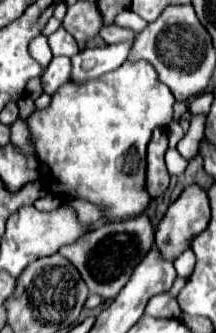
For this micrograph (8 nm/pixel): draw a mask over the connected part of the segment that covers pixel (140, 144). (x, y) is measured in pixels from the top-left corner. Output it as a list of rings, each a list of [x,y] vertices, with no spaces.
[[[140,59],[140,61],[126,61],[122,63],[116,71],[110,71],[110,73],[104,73],[102,77],[98,77],[96,81],[86,81],[86,83],[66,83],[62,85],[62,89],[58,89],[54,95],[52,95],[52,101],[46,109],[36,109],[28,119],[28,131],[30,131],[30,143],[34,143],[34,151],[36,151],[36,157],[38,157],[38,163],[40,163],[40,181],[42,185],[54,193],[54,195],[64,195],[64,193],[76,193],[76,197],[80,199],[86,199],[90,203],[96,203],[96,205],[104,205],[108,209],[108,217],[112,219],[130,219],[130,217],[136,217],[138,213],[144,213],[146,207],[150,205],[152,197],[146,193],[146,187],[144,187],[144,181],[146,181],[146,145],[150,141],[150,135],[152,135],[152,129],[156,127],[164,127],[172,121],[172,103],[174,103],[174,97],[170,93],[170,89],[166,85],[162,85],[162,81],[158,81],[156,77],[156,71],[154,67]]]

